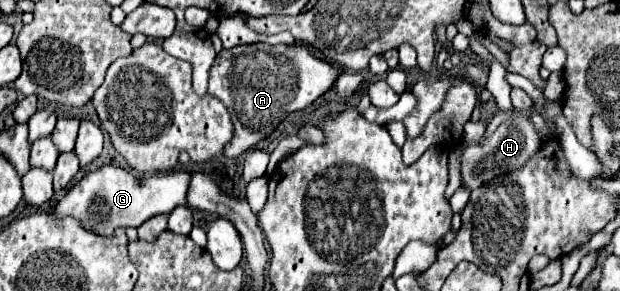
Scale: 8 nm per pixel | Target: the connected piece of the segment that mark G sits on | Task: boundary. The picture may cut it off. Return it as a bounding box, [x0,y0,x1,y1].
[54,165,188,237]

